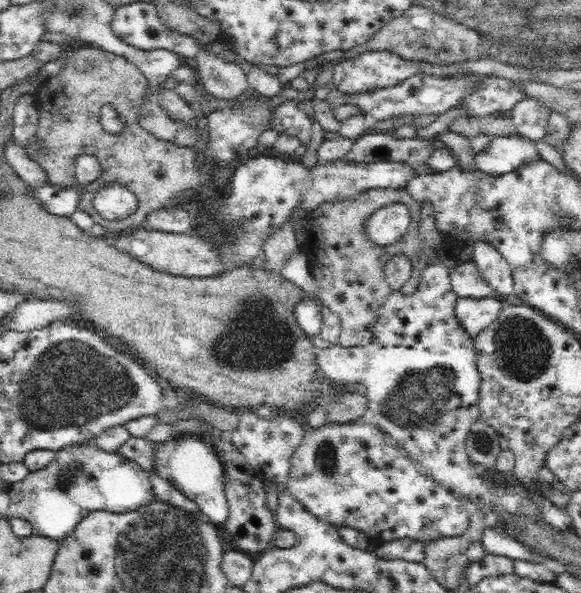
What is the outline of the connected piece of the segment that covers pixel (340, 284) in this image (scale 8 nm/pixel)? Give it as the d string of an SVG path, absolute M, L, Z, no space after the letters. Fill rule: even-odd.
M378 187L361 194L353 201L324 203L304 221L304 253L309 257L314 277L318 281L322 303L337 312L340 317L340 346L350 348L371 342L378 308L394 292L386 282L386 264L390 260L406 256L412 263L410 280L399 291L404 295L410 295L418 288L422 270L428 264L419 256L419 244L416 239L416 224L420 212L421 206L410 200L404 188ZM394 203L406 205L410 213L408 230L397 243L390 245L390 248L375 248L362 237L362 222L376 210Z

